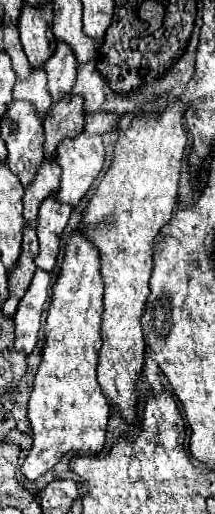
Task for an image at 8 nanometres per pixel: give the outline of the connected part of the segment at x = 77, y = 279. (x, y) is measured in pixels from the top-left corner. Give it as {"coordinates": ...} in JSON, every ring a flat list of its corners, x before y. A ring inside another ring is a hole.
{"coordinates":[[80,226,68,238,60,276,54,284,54,294,46,318,46,342,42,350,42,362,38,366,34,390,28,402,28,420,34,434,32,450,22,464,22,474,28,480,40,478,64,454,72,450,96,454,104,448,110,406,108,400,102,396,102,388,96,378,98,350,102,344,100,316,104,310,103,292,98,248,94,248,94,244,88,240,86,228],[50,388,52,394,46,396,46,390]]}

